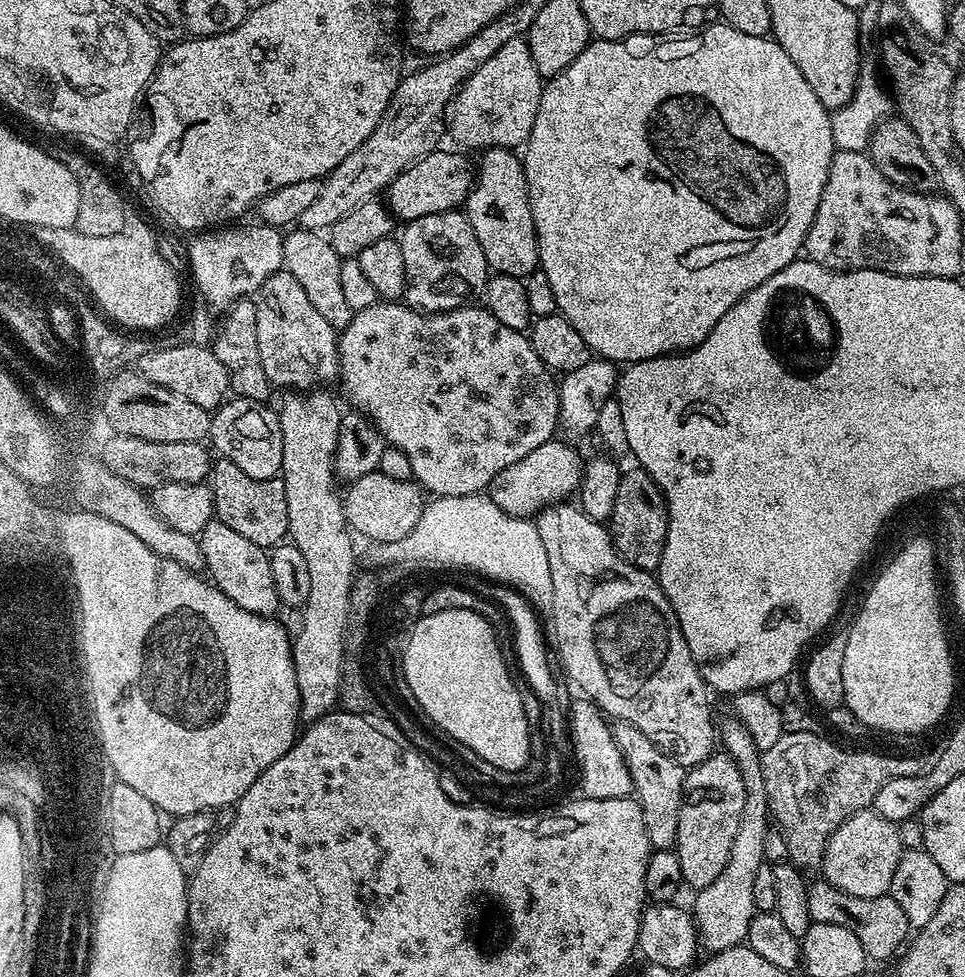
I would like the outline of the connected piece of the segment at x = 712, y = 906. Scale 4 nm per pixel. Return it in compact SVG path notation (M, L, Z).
M729 718L724 725L719 725L718 744L736 763L738 774L742 774L742 786L746 788L746 806L742 806L742 814L738 818L738 834L734 834L734 846L730 846L730 858L722 874L718 874L718 878L714 878L710 886L695 893L696 905L691 905L690 908L692 918L696 921L699 947L703 951L705 948L705 953L708 954L721 952L747 941L748 927L757 913L754 906L754 877L757 876L758 868L766 862L763 850L766 834L770 829L766 782L762 779L760 765L762 751L755 745L754 738L742 721L735 718Z

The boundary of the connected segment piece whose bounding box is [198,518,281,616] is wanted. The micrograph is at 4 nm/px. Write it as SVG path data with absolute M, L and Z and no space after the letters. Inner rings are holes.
M215 518L202 529L198 539L204 568L211 583L215 584L218 590L222 590L222 594L226 594L230 602L259 616L272 616L275 608L281 607L278 590L274 586L274 574L270 574L269 553L265 549L249 542L242 534L230 530L226 522Z

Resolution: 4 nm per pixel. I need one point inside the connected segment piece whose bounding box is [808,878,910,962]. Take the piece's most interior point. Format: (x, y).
(878, 923)

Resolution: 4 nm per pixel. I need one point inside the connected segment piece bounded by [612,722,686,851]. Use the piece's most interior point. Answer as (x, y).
(658, 782)

